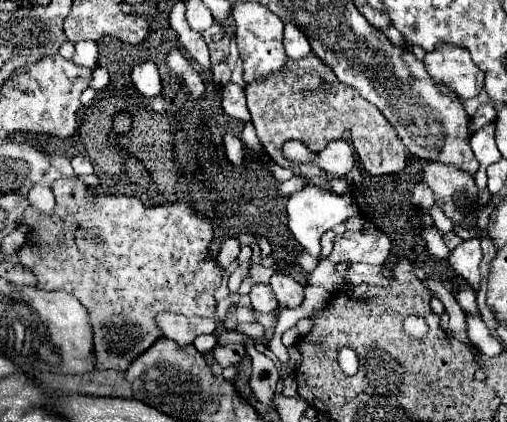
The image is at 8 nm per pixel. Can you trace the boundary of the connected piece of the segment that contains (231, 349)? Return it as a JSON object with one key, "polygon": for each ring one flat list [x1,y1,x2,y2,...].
{"polygon":[[244,343,226,344,214,348,214,356,216,356,216,360,218,360,224,368,230,366,230,364,238,364,245,354,246,349]]}

